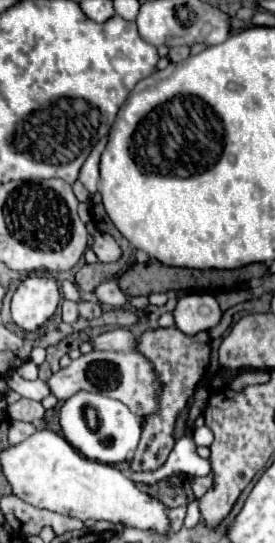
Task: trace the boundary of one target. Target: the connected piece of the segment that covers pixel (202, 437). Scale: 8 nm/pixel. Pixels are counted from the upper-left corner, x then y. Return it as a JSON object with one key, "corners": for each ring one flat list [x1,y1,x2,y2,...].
{"corners":[[201,426,199,430,195,430,195,442,197,442,197,446,211,446,213,432,207,426]]}

